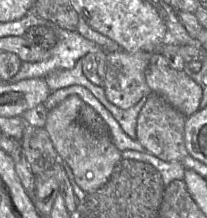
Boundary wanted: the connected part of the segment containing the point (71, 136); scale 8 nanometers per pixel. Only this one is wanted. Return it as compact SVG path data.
M75 94L68 96L48 111L45 129L59 155L59 162L66 162L72 169L78 186L86 193L92 193L109 181L115 167L122 160L122 152L111 138L95 136L78 123L78 113L83 103Z

